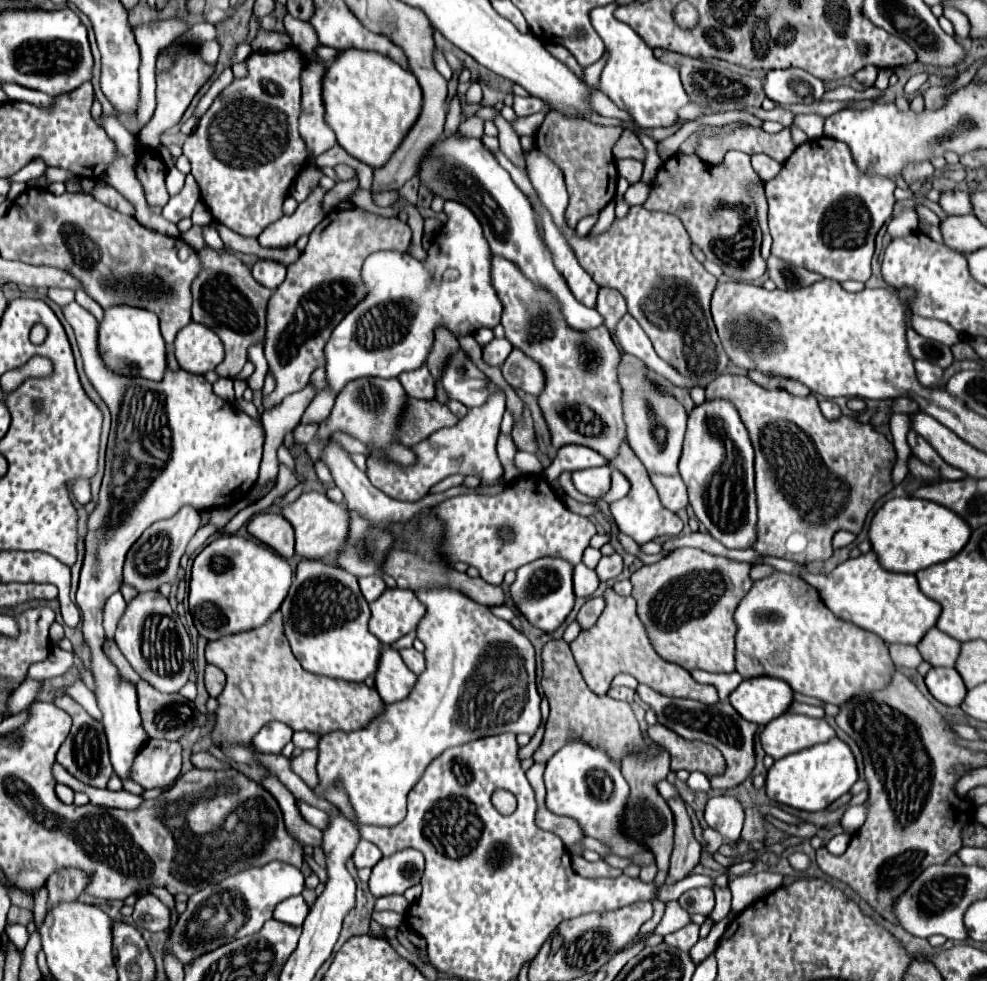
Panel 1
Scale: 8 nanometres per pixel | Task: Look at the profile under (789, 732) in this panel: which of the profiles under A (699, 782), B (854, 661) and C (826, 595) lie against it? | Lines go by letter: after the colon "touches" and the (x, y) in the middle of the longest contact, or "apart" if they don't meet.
A: apart
B: apart
C: apart

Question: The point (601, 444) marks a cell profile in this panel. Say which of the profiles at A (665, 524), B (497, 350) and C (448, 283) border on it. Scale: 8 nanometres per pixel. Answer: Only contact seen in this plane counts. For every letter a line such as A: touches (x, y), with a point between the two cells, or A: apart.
A: touches (618, 451)
B: touches (509, 341)
C: touches (495, 289)

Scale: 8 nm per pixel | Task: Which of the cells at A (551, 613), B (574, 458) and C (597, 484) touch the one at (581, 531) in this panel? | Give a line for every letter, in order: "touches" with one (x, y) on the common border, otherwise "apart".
A: touches (547, 556)
B: touches (546, 479)
C: apart

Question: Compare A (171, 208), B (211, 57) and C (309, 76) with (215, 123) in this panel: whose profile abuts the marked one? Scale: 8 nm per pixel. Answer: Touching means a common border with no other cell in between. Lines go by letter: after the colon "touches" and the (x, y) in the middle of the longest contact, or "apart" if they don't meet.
A: touches (197, 184)
B: apart
C: touches (300, 116)

